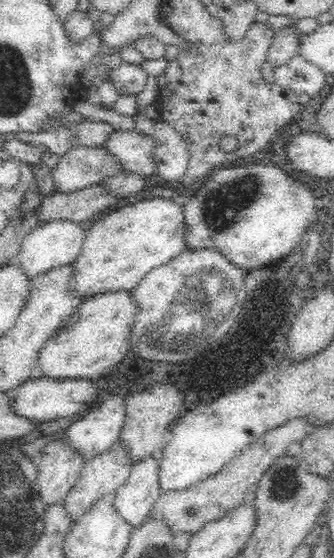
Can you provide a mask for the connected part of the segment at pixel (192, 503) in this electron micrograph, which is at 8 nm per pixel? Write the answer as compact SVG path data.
M292 419L280 427L266 431L256 441L246 445L216 473L192 482L186 489L163 492L145 515L143 523L161 523L172 538L176 535L196 535L208 522L223 518L228 511L246 499L247 489L253 484L258 484L266 470L278 459L282 459L288 446L293 442L300 442L308 431L299 419Z

